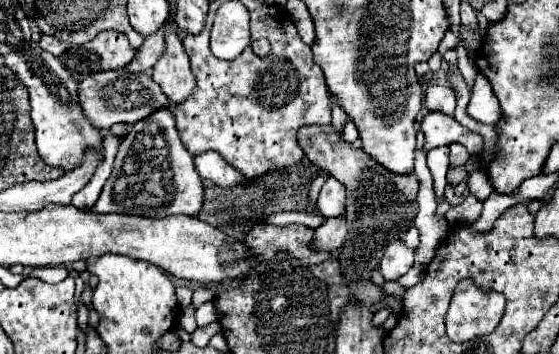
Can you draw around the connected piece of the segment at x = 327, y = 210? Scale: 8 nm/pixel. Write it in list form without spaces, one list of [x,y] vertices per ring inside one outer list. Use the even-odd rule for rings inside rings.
[[[329,177],[323,185],[317,207],[325,217],[339,217],[345,213],[345,189],[343,183],[339,183],[335,177]]]

